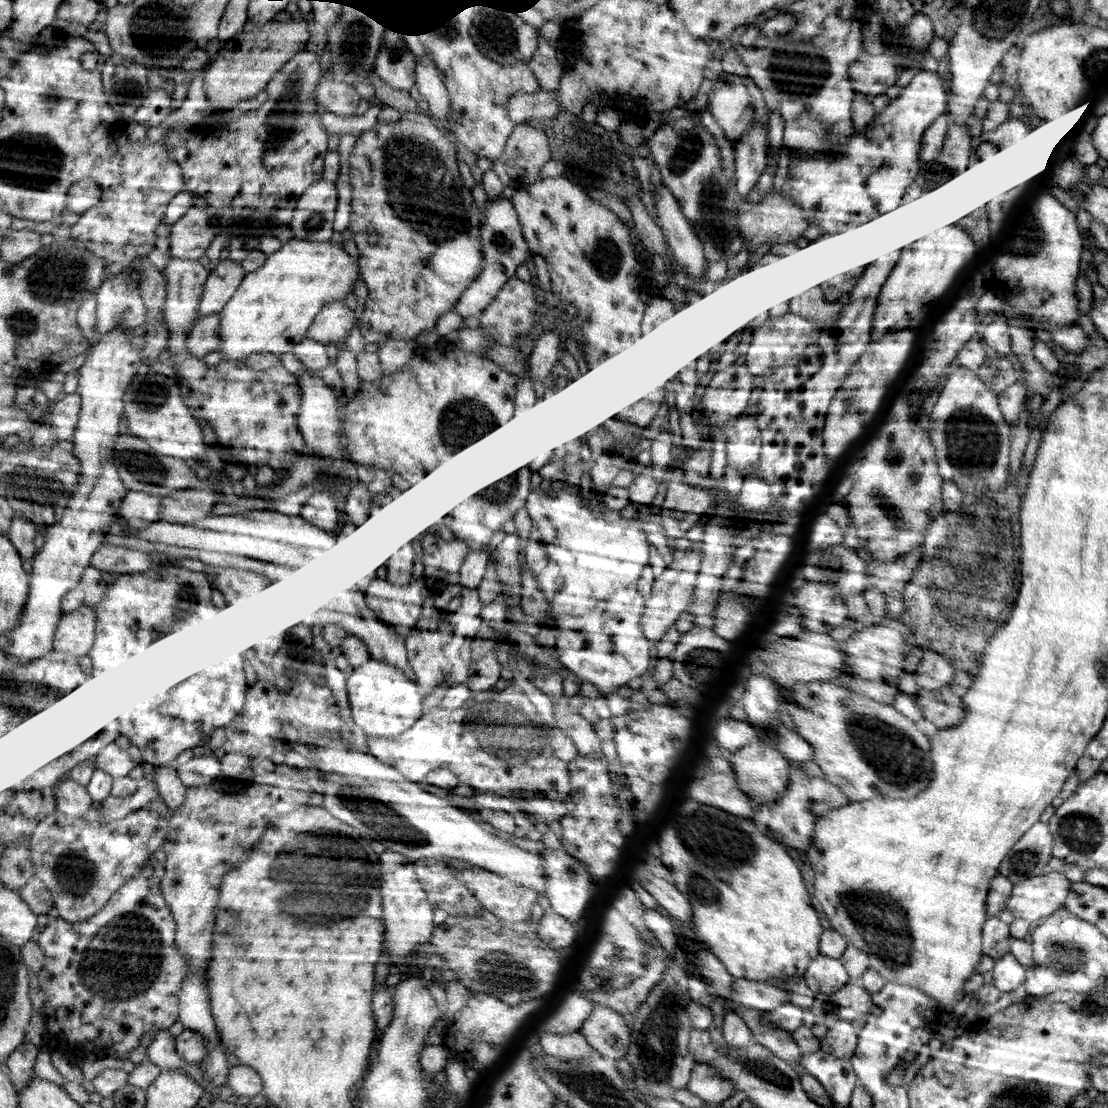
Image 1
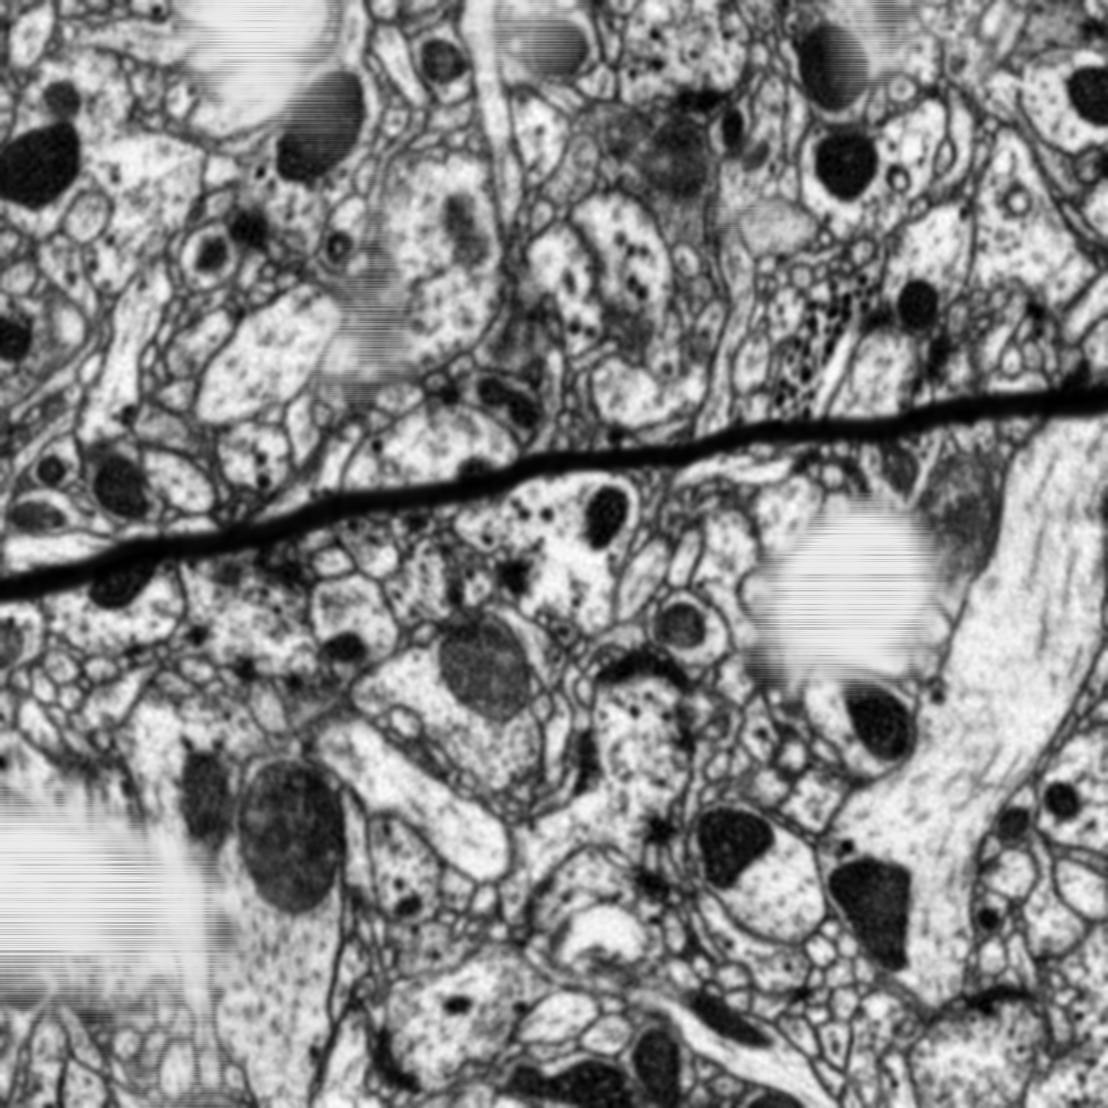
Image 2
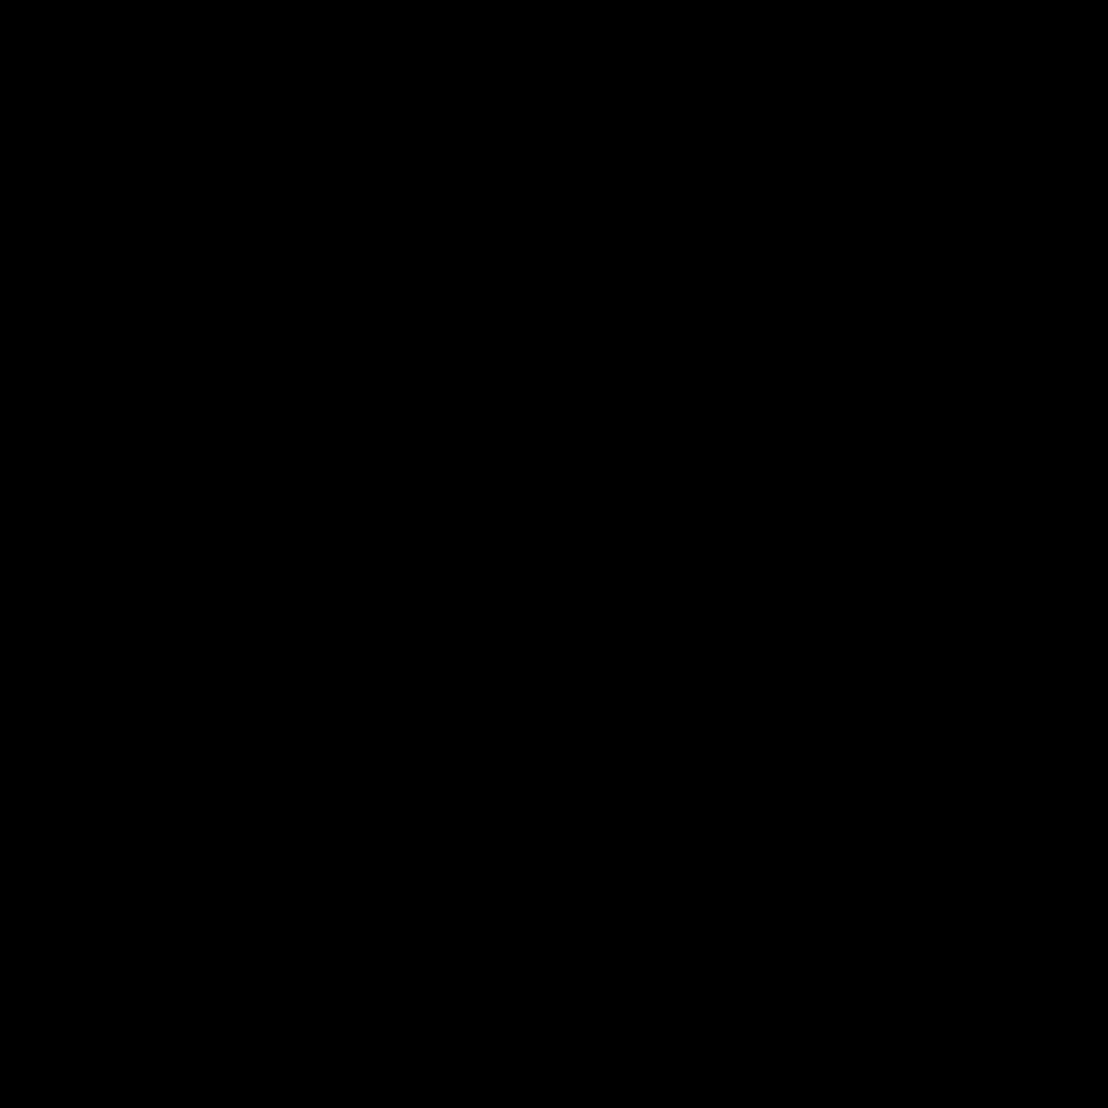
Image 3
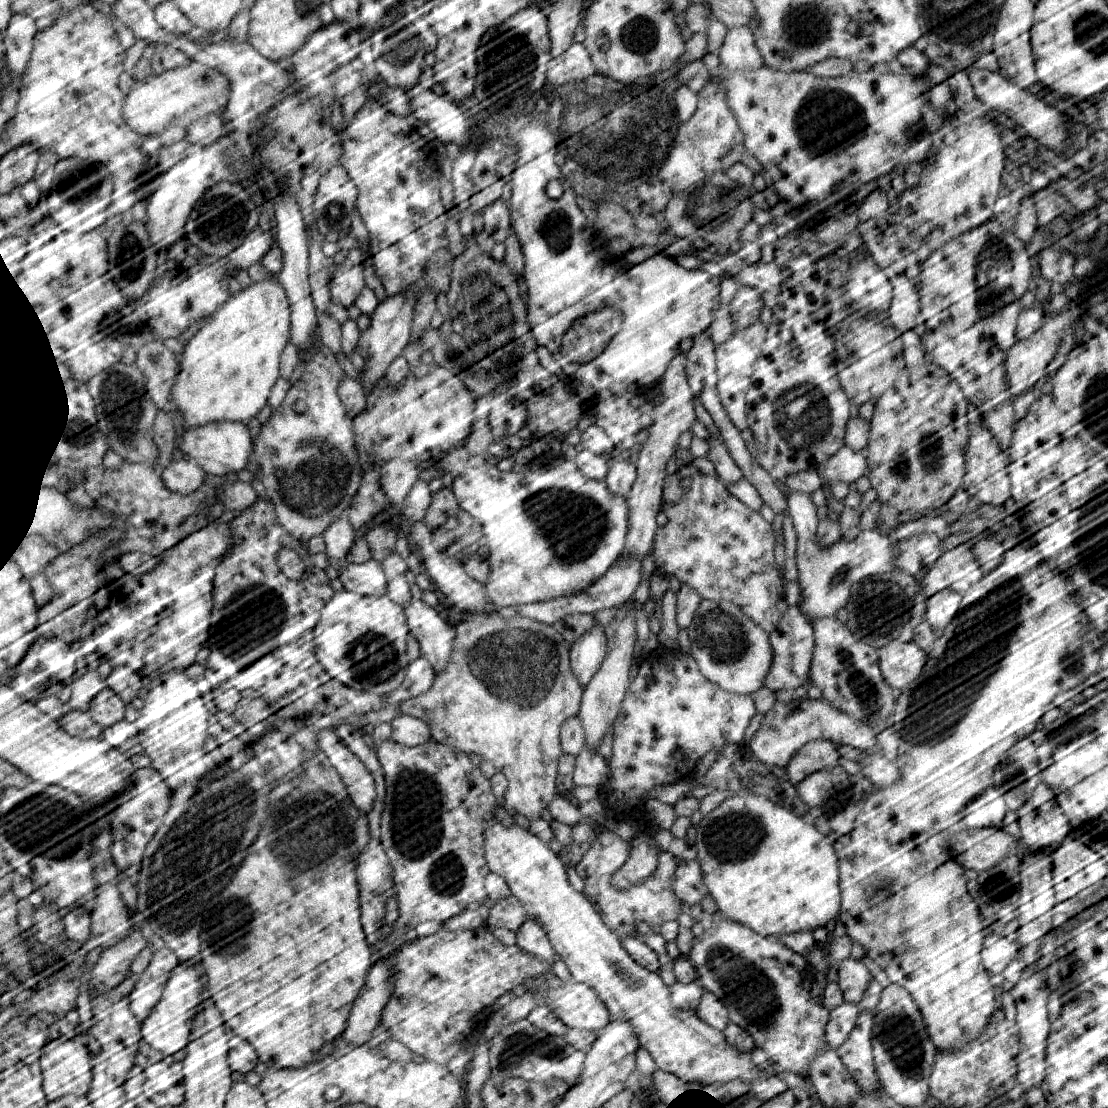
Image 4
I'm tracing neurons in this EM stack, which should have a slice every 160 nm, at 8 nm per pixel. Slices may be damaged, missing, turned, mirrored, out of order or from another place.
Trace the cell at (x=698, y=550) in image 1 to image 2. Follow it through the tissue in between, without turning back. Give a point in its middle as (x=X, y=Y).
(x=647, y=572)

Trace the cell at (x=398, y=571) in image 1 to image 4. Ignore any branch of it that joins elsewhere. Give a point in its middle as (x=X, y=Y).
(x=398, y=479)

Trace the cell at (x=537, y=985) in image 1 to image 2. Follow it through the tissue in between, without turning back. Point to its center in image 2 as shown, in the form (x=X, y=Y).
(x=428, y=948)

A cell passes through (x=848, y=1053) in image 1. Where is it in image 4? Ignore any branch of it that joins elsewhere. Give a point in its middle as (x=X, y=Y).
(x=853, y=978)

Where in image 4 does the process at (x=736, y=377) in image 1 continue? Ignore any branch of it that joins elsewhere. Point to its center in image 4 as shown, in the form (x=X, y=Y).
(x=744, y=309)

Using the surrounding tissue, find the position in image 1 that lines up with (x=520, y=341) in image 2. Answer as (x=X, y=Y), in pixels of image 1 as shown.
(x=493, y=295)

